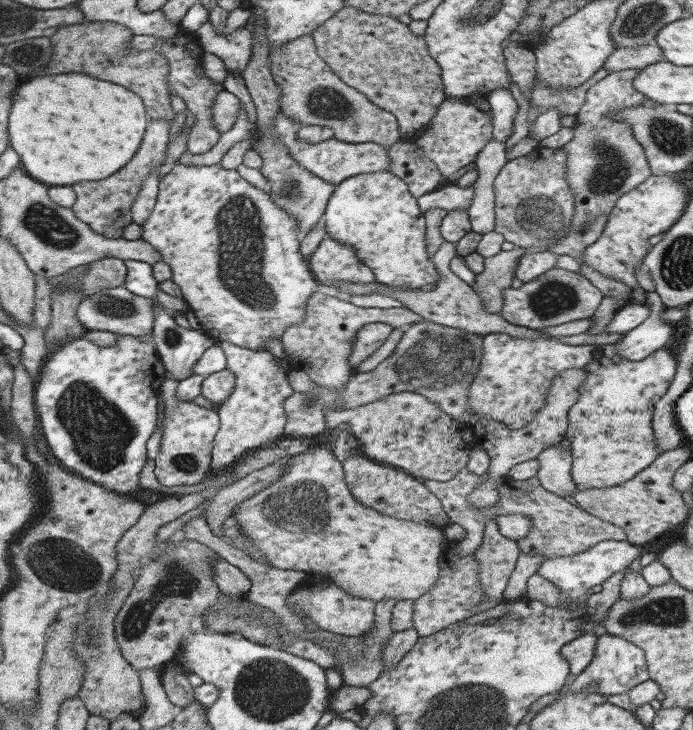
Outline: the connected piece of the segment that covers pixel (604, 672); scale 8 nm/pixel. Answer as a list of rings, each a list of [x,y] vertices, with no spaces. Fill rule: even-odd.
[[[606,633],[596,638],[592,661],[569,683],[569,690],[579,692],[581,688],[595,684],[597,686],[595,692],[606,697],[612,694],[626,693],[631,687],[645,682],[648,678],[643,650],[633,646],[633,643],[627,642],[621,636],[611,636]]]

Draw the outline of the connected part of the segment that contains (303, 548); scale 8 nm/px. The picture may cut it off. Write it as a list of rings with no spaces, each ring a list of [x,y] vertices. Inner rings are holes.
[[[331,435],[327,436],[322,446],[289,457],[285,472],[273,484],[235,504],[229,515],[237,521],[237,529],[249,537],[249,543],[259,549],[261,557],[272,567],[305,573],[307,578],[311,574],[321,576],[328,580],[329,586],[337,585],[349,595],[375,603],[381,599],[413,601],[419,598],[437,580],[443,528],[397,519],[355,501],[345,484],[342,463],[331,453],[334,440]]]

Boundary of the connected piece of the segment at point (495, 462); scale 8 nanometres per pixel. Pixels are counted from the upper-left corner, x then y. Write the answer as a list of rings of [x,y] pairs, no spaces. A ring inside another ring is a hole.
[[[571,368],[570,370],[559,371],[551,383],[549,383],[549,391],[545,395],[545,403],[536,410],[531,421],[521,427],[521,429],[511,430],[504,423],[492,423],[492,427],[488,428],[488,432],[481,438],[481,448],[489,454],[489,465],[480,476],[481,483],[467,495],[466,501],[475,506],[475,508],[491,508],[495,506],[495,502],[499,500],[499,493],[495,489],[497,480],[504,478],[511,466],[536,458],[536,456],[545,448],[545,446],[553,446],[558,444],[566,434],[567,413],[569,407],[577,401],[579,395],[579,383],[583,381],[585,372],[581,369]]]

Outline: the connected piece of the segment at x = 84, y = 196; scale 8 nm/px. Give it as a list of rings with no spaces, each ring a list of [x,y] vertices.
[[[148,118],[141,144],[136,154],[133,154],[133,158],[125,164],[125,168],[117,170],[117,174],[111,174],[105,180],[81,182],[81,184],[70,186],[76,196],[71,209],[77,220],[81,220],[93,232],[102,234],[105,238],[117,239],[122,236],[123,229],[132,222],[131,203],[139,191],[141,179],[147,177],[147,173],[153,167],[159,167],[165,159],[167,142],[165,128],[165,119]]]

